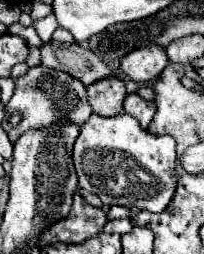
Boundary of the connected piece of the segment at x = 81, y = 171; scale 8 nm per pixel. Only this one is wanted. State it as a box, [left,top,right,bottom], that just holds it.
[72,114,178,214]

